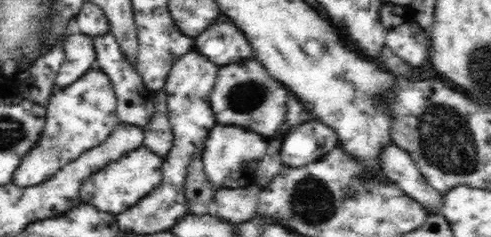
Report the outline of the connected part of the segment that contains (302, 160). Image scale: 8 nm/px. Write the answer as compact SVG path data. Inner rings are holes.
M313 118L286 130L282 145L280 156L283 165L301 167L320 160L338 143L335 131Z

